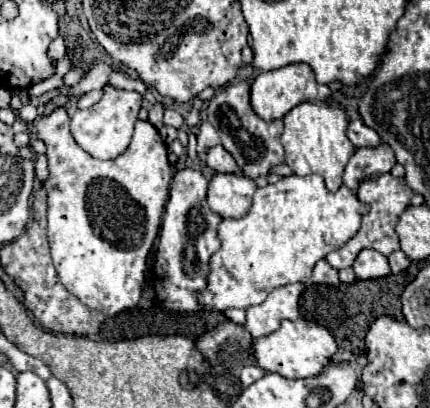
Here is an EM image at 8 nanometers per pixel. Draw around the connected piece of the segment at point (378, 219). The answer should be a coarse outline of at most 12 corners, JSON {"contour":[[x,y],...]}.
{"contour":[[390,173],[358,187],[370,203],[360,231],[328,253],[334,269],[350,267],[362,249],[396,251],[394,225],[414,191]]}

